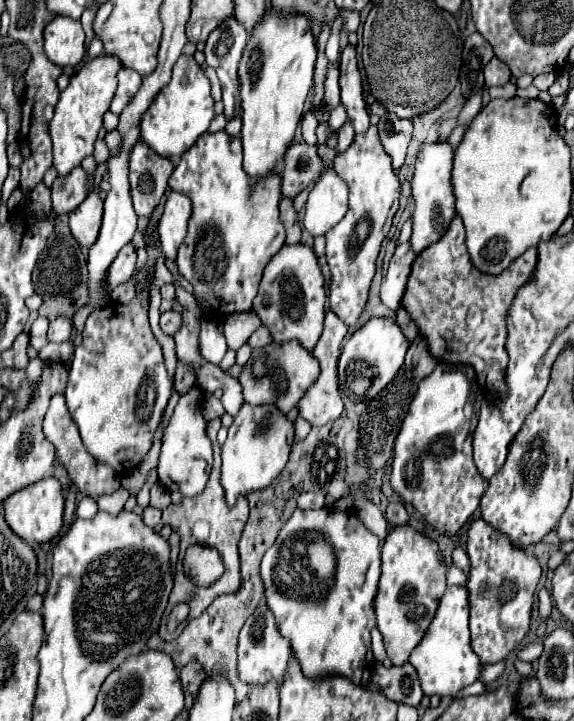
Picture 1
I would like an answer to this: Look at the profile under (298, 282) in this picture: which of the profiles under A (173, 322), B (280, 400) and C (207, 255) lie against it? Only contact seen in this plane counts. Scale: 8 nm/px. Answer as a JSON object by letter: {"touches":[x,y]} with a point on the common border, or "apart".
{"A":"apart","B":{"touches":[292,340]},"C":{"touches":[262,275]}}

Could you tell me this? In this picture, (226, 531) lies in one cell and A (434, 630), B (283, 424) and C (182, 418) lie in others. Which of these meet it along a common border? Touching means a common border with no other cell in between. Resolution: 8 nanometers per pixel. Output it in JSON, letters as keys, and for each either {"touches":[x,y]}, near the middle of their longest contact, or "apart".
{"A":"apart","B":{"touches":[221,483]},"C":{"touches":[211,465]}}

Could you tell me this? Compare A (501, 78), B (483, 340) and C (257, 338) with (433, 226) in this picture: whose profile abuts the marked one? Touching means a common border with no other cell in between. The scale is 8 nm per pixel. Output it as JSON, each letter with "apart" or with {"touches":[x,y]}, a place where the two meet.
{"A":"apart","B":{"touches":[440,238]},"C":"apart"}

